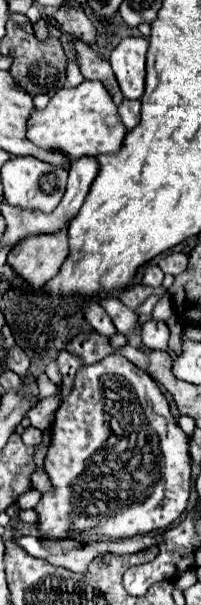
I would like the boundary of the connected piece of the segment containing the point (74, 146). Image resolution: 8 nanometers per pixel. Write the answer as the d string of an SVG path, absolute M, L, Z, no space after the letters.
M84 81L78 87L60 89L46 109L34 111L28 119L30 141L44 149L64 151L72 161L80 157L98 157L102 153L118 153L128 129L116 113L116 103L100 81Z

